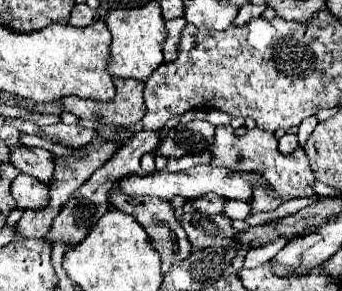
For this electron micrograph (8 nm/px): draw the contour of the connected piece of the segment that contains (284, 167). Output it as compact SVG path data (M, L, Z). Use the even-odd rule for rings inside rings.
M217 126L215 134L215 144L211 146L213 160L211 164L215 166L225 166L231 170L245 170L245 172L261 172L265 176L265 182L273 190L265 190L261 186L255 186L253 190L253 200L251 200L251 212L271 212L275 210L281 202L287 202L291 198L301 198L301 196L315 196L311 190L311 184L315 182L315 176L309 168L309 158L305 156L303 148L297 148L293 154L283 156L277 150L277 138L271 132L255 128L253 132L249 130L245 136L237 138L233 134L231 126Z

